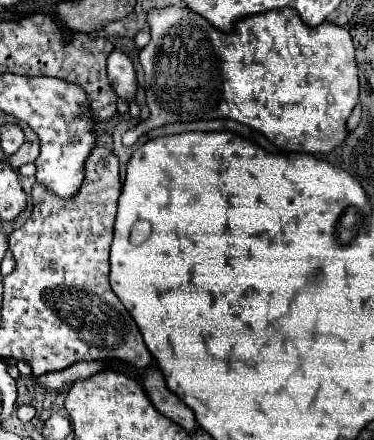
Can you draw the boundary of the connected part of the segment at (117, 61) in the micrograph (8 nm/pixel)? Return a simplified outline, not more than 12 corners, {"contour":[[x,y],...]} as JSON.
{"contour":[[113,49],[107,73],[117,97],[131,103],[137,91],[131,59]]}

